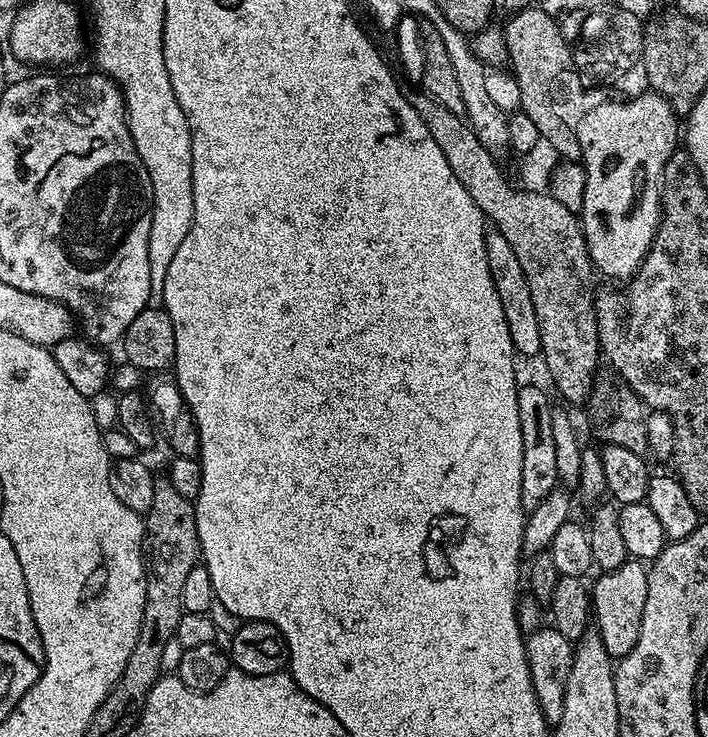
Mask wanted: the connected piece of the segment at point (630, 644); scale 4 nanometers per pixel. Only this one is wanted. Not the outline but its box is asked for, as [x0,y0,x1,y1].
[590,558,648,658]

